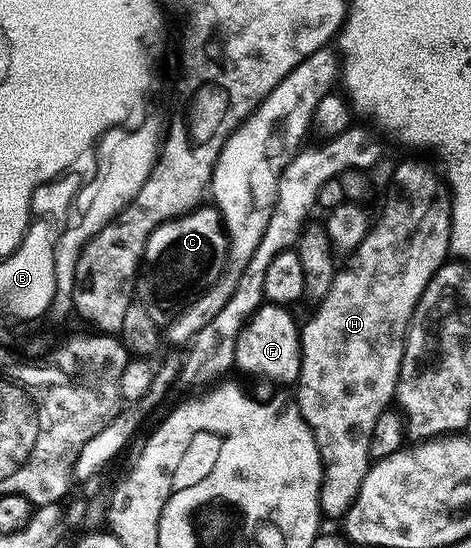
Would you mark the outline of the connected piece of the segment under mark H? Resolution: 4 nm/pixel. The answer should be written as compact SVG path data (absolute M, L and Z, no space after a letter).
M403 161L396 167L395 174L391 177L391 186L387 189L387 198L383 201L383 210L379 213L379 219L374 220L374 223L370 226L370 232L365 235L360 245L346 258L347 266L344 269L342 266L336 272L328 294L314 306L315 314L307 322L304 320L301 325L299 335L301 367L299 368L299 380L297 382L297 388L299 388L297 400L305 423L313 431L313 439L319 448L319 458L323 461L323 482L319 492L319 507L324 518L344 518L357 499L358 492L361 491L362 481L373 464L370 455L370 441L374 433L374 424L377 423L378 416L395 401L395 388L401 371L401 359L403 358L403 348L405 347L407 328L411 322L411 316L429 283L429 279L433 279L433 275L448 261L451 253L451 195L444 178L436 170L435 173L423 161Z

